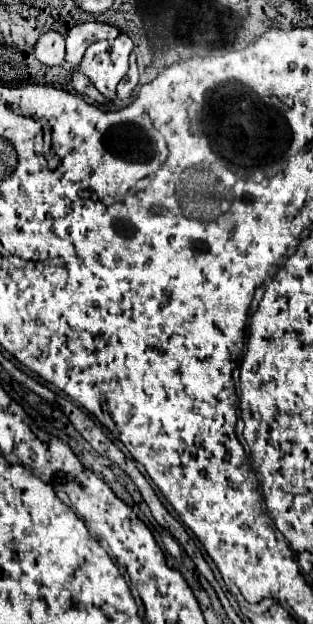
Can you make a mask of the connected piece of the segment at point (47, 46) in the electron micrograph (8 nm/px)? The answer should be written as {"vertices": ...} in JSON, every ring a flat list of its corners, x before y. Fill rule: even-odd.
{"vertices":[[58,32,44,34,34,48,36,58,46,66,58,66,64,62,64,38]]}

